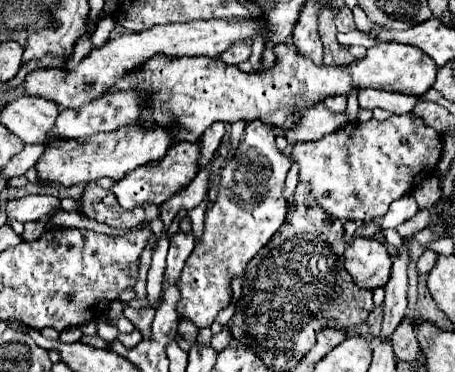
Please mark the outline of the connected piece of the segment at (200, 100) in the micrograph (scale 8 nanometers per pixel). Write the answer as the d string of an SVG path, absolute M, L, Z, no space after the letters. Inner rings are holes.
M377 43L375 47L367 49L367 57L363 61L353 61L345 67L317 67L313 61L301 57L295 49L295 45L277 45L275 47L277 65L263 73L243 73L235 65L227 65L221 59L211 57L167 57L167 55L155 55L147 59L143 65L139 65L135 71L129 71L123 79L115 83L115 89L135 89L143 95L143 115L137 121L141 127L163 127L173 131L177 141L191 141L195 143L203 131L213 125L215 121L223 123L235 123L235 121L263 121L273 127L289 129L295 125L295 119L299 117L297 111L307 105L315 105L323 101L329 95L347 95L353 87L375 87L385 91L395 91L403 95L419 97L425 91L429 91L435 83L437 65L429 59L423 51L411 45L401 43Z

